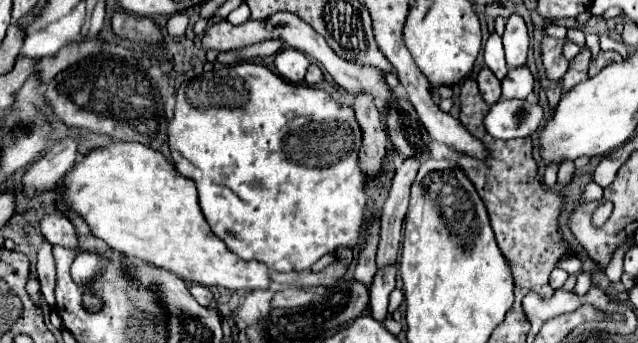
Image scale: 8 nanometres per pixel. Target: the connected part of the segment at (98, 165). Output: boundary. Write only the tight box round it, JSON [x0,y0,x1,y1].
[60,142,270,290]

